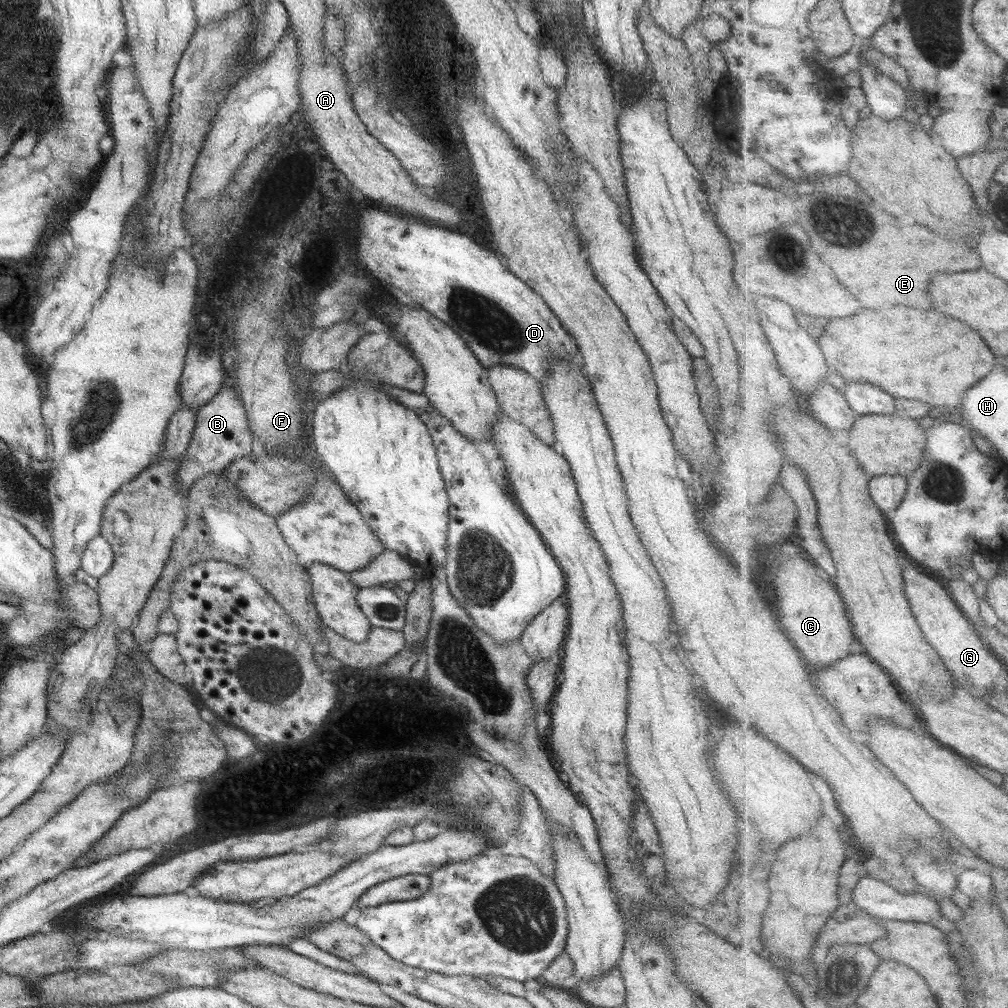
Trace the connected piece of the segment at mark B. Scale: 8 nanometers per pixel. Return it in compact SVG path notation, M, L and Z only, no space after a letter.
M223 387L210 403L197 408L194 430L187 451L179 460L175 478L179 488L188 492L189 488L203 476L211 472L221 472L234 459L241 459L251 453L253 434L239 392L232 387Z

